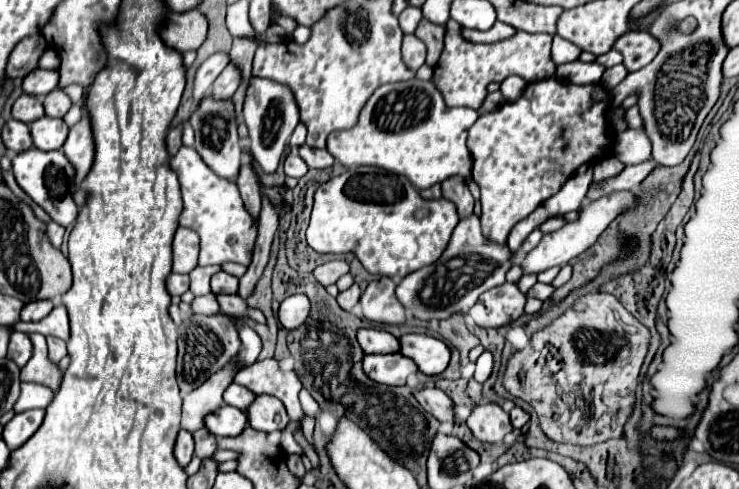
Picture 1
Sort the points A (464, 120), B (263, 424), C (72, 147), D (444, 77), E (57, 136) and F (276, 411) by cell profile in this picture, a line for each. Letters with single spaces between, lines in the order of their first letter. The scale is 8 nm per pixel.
A
B F
C
D
E

